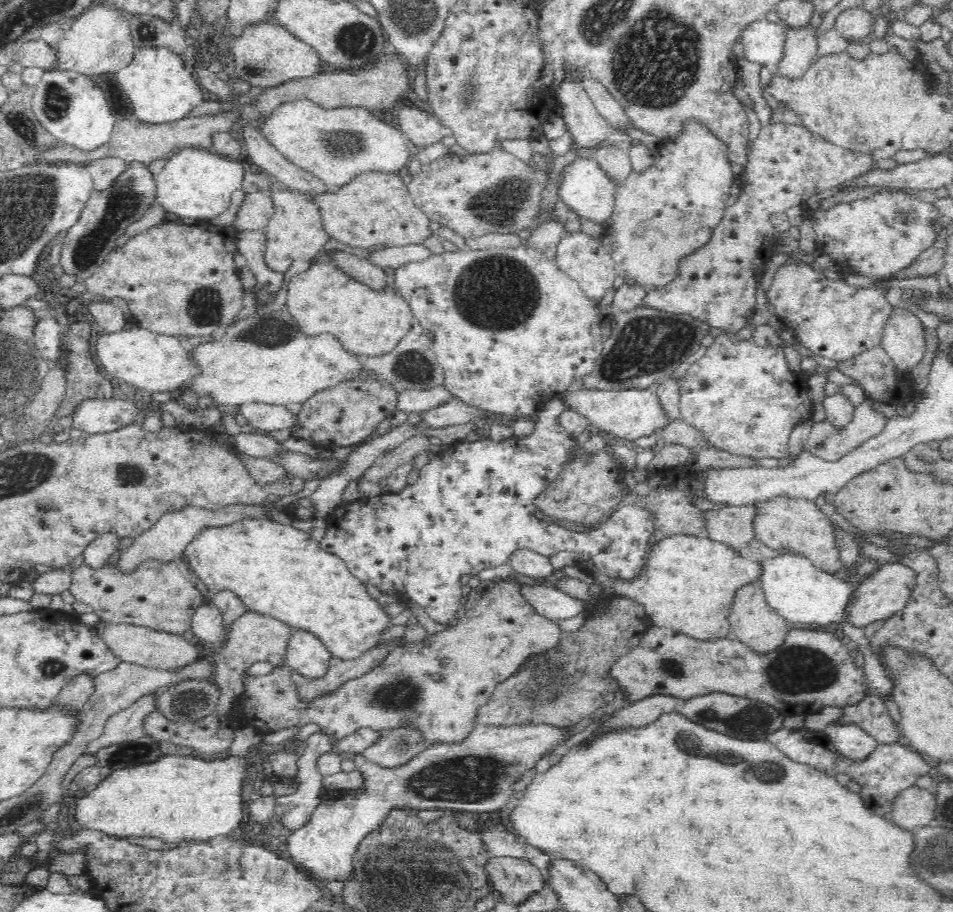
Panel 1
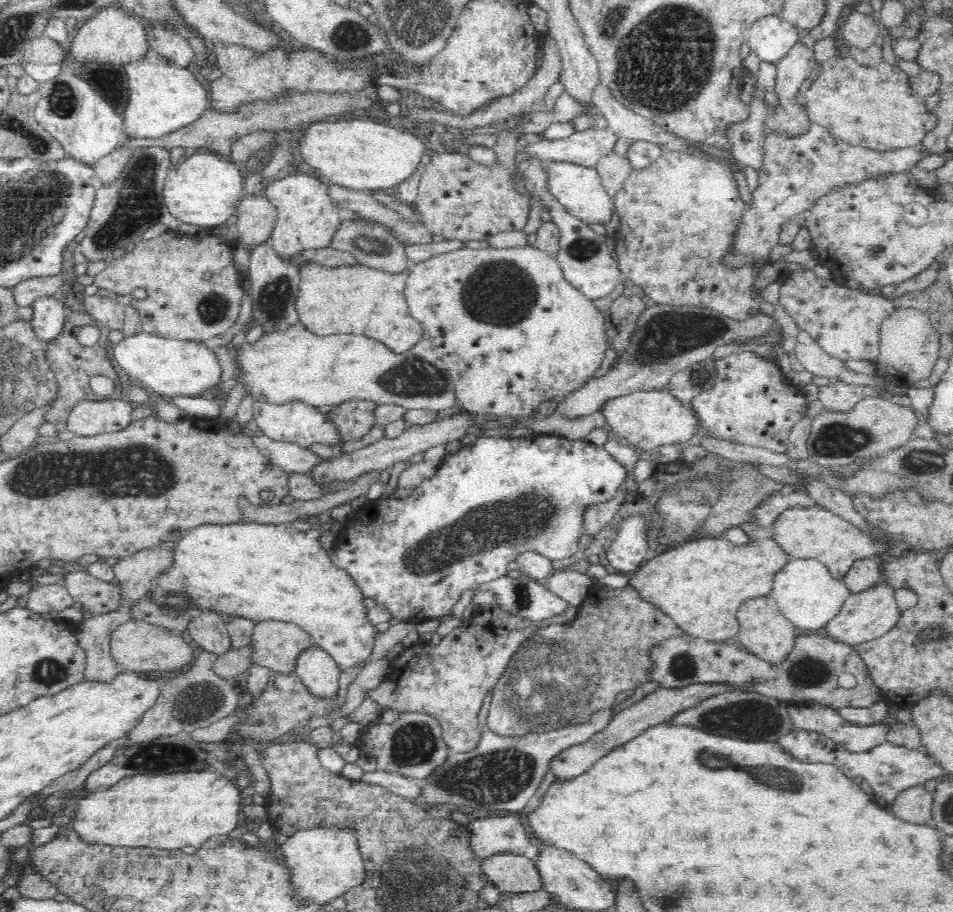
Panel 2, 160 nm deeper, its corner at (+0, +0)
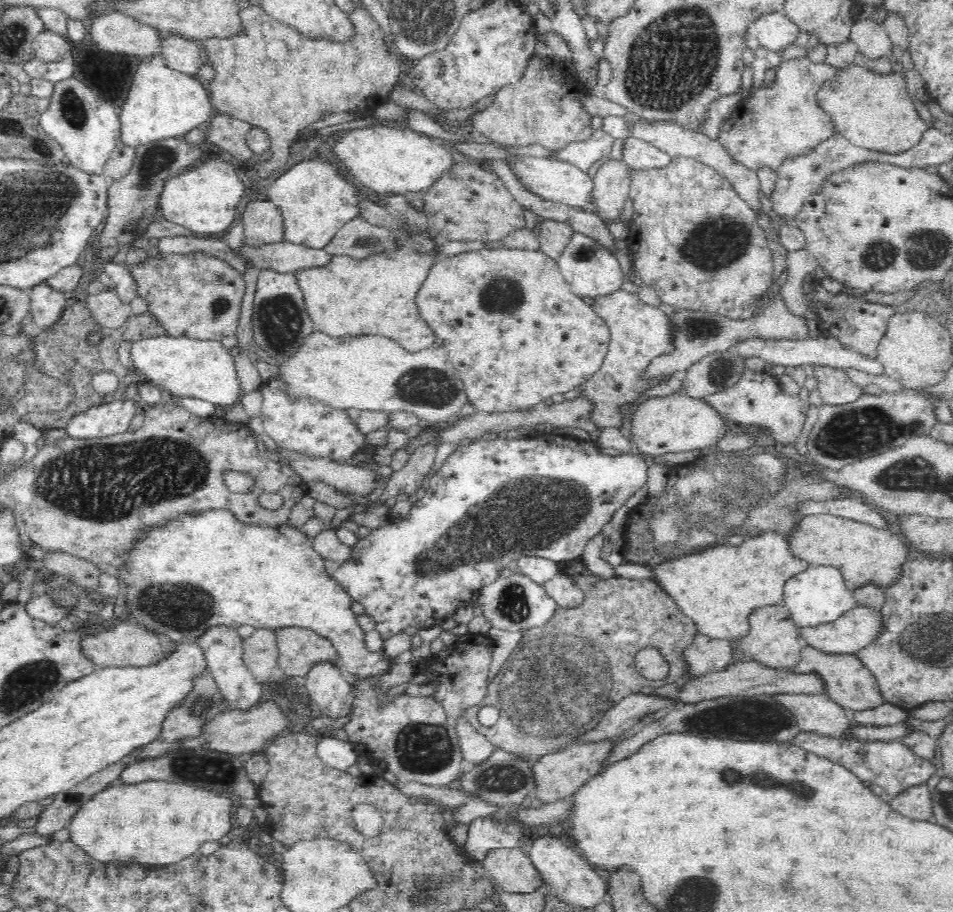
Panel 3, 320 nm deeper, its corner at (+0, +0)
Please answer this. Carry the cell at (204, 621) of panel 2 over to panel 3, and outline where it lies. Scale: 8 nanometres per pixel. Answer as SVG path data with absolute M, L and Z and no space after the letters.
M224 625L209 626L196 638L196 642L202 649L207 662L206 666L215 678L220 693L228 699L226 710L247 709L260 700L263 686L256 681L253 674L248 672L246 665L242 662L243 638L240 637L236 629Z

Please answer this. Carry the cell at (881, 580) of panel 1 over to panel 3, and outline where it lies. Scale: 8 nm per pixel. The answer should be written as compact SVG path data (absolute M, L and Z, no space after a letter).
M856 604L833 621L818 626L800 628L800 636L804 638L806 644L824 652L857 653L878 638L884 630L884 617L881 609Z

